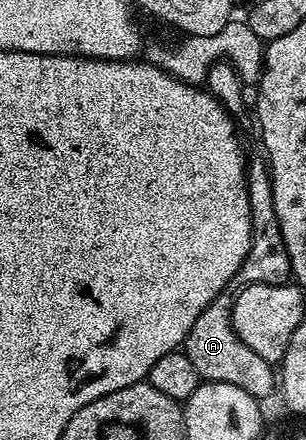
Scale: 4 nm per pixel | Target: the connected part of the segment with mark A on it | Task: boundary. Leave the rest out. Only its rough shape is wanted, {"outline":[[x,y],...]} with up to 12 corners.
{"outline":[[235,294],[216,295],[184,352],[202,381],[275,396],[275,366],[232,327]]}

